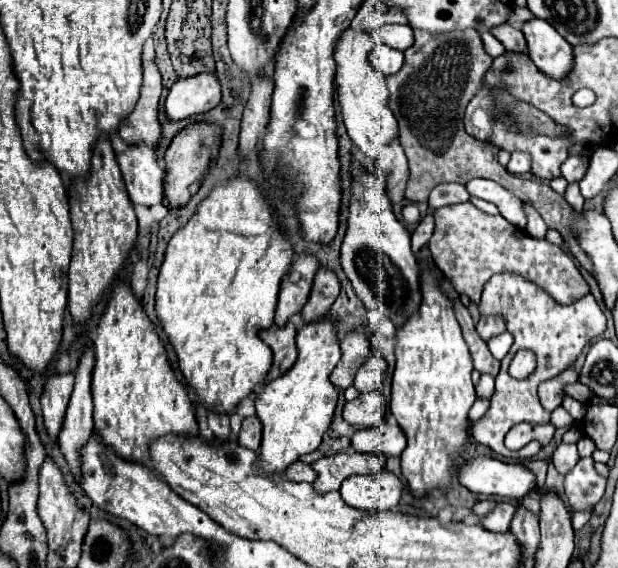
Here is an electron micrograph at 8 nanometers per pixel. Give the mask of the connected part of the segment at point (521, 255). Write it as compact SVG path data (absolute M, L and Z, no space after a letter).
M464 202L438 208L434 218L436 228L428 242L432 258L444 276L450 276L454 288L460 294L468 294L476 304L480 302L484 284L496 272L520 272L544 288L560 304L570 304L590 292L574 260L560 246L532 238L520 228L508 224L508 220L504 220L500 214L490 216L478 210L472 202Z

